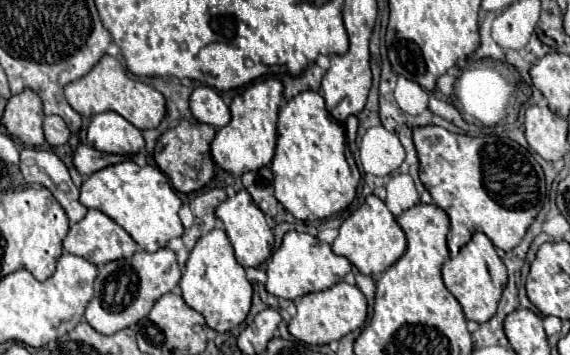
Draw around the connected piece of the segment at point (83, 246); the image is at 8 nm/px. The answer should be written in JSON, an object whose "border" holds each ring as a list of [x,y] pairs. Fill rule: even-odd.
{"border":[[[87,210],[87,216],[75,224],[71,224],[69,234],[63,240],[63,250],[75,256],[81,256],[93,264],[107,264],[111,260],[119,260],[119,258],[129,258],[131,254],[135,254],[137,244],[133,242],[133,238],[117,224],[113,222],[107,214],[103,214],[101,210]]]}

